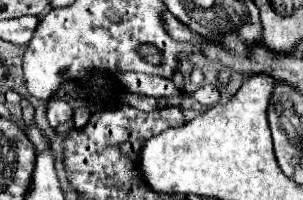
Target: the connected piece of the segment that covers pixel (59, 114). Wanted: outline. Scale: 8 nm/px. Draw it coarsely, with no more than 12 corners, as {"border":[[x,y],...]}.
{"border":[[49,100],[47,119],[52,128],[73,116],[64,101]]}

